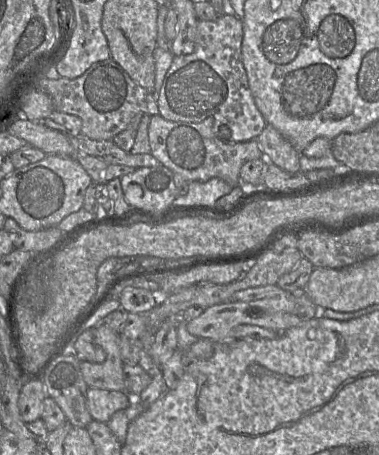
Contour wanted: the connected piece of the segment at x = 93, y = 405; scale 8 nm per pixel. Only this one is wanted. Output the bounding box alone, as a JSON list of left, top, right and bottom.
[86,388,134,423]

